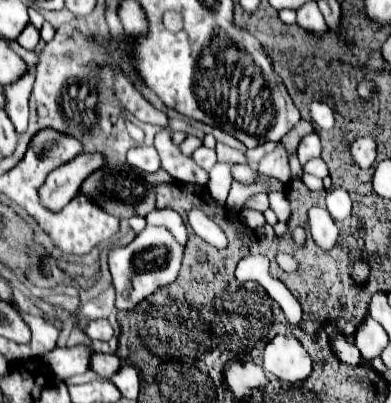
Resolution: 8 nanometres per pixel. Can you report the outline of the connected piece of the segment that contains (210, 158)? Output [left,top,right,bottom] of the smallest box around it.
[192,146,216,170]

